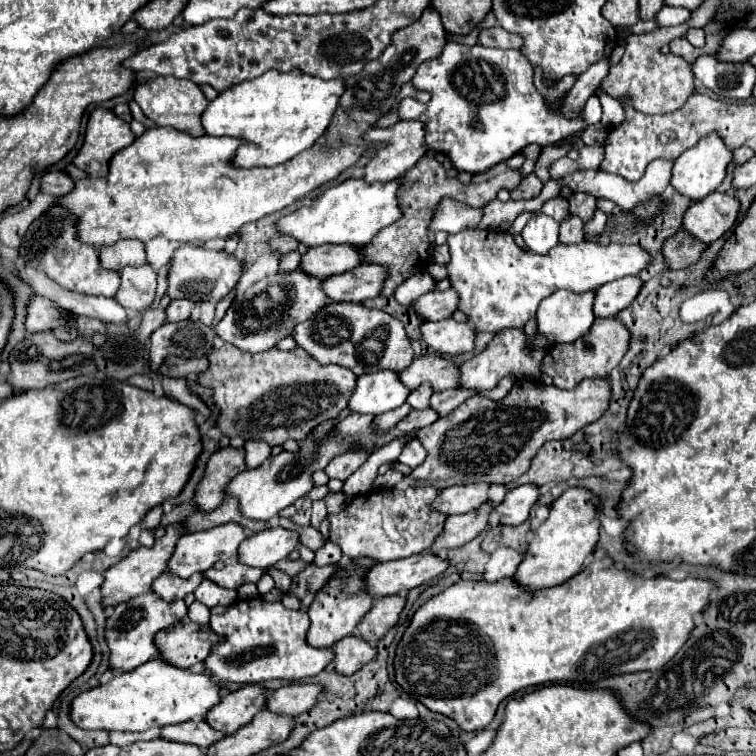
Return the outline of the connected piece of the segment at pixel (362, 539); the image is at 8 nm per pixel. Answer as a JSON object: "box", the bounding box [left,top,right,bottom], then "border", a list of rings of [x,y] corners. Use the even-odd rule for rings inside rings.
{"box":[328,486,446,562],"border":[[[410,486],[406,490],[374,490],[356,496],[342,512],[328,514],[330,540],[342,548],[348,558],[370,558],[376,562],[400,560],[420,554],[430,548],[434,538],[442,532],[446,516],[432,510],[438,494],[434,486]]]}

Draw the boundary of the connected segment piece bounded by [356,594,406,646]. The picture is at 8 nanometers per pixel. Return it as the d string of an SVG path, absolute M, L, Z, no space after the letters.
M384 596L376 598L370 612L360 620L356 626L356 634L364 638L368 644L376 646L376 640L380 640L396 622L404 608L406 598L404 596Z

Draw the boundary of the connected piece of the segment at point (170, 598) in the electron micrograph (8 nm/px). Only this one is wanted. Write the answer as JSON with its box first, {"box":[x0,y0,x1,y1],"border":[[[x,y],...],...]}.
{"box":[152,574,202,602],"border":[[[162,574],[154,580],[152,584],[152,592],[156,592],[158,596],[162,596],[162,600],[166,602],[174,602],[174,600],[184,600],[184,596],[188,596],[190,592],[194,592],[198,588],[198,584],[202,582],[202,574],[194,574],[190,578],[178,578],[174,574]]]}

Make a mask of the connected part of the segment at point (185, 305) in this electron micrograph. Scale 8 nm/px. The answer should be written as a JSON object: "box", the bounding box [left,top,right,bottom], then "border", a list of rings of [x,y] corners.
{"box":[166,300,194,322],"border":[[[172,300],[166,308],[166,322],[182,322],[190,316],[194,308],[192,300]]]}

